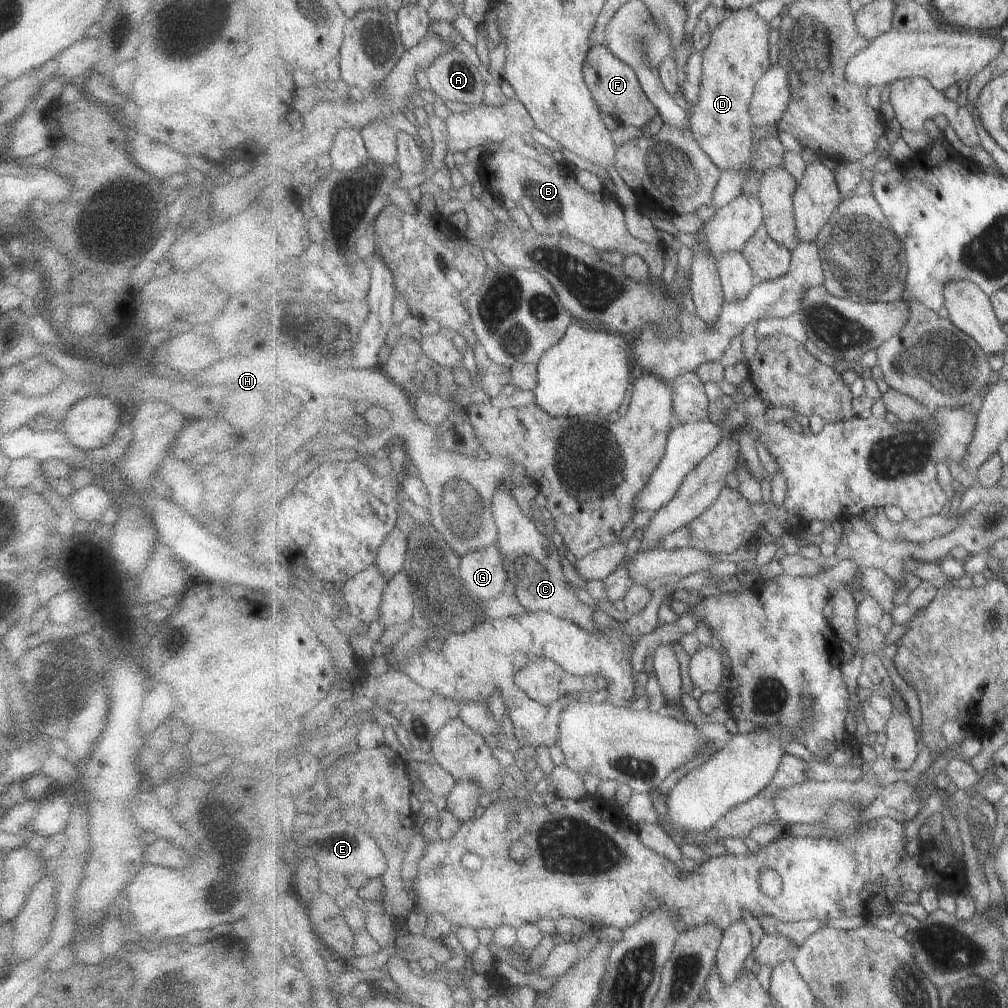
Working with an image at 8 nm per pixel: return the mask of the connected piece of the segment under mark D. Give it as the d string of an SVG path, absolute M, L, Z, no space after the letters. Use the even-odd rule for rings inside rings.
M750 7L734 9L728 17L713 31L711 44L703 53L702 87L698 101L694 104L690 121L692 132L703 152L723 171L745 171L754 153L752 114L750 102L753 98L758 82L772 67L769 60L769 32L770 22L757 14Z

